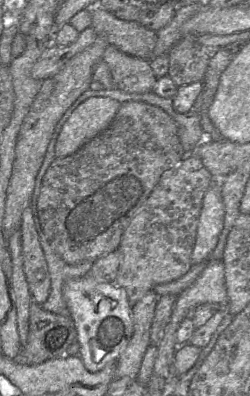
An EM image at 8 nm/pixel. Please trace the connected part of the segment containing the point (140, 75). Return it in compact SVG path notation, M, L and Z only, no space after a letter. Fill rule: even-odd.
M108 45L102 61L110 69L115 88L127 93L139 94L153 91L157 77L149 59L131 56L113 45Z

